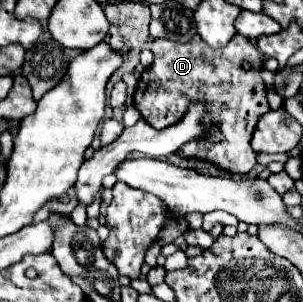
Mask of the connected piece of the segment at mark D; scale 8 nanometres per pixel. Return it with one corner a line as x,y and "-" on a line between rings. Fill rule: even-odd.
236,34
222,50
212,50
198,38
188,44
154,40
150,50
154,52
154,62
142,72
134,92
134,106
140,110
142,118
154,128
166,128
184,116
190,100
204,98
222,106
222,122
214,122
218,124
214,126
214,138
208,132
200,142
184,146
182,154
210,160
228,172
248,174
256,164
256,152
250,148
254,124
258,116
270,110
266,86
258,74
264,62
258,48
254,48
248,38
-
244,62
252,64
252,70
244,70

